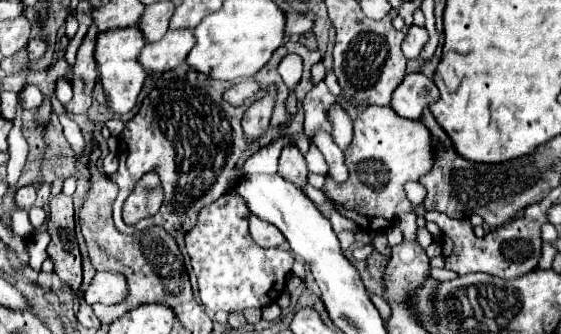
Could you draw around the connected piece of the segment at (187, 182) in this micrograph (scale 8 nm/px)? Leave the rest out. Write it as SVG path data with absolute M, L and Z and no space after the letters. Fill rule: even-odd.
M285 40L269 58L269 62L259 72L257 80L261 80L263 88L265 84L277 86L277 100L275 110L271 116L271 124L265 136L257 140L245 140L241 118L243 110L229 106L221 94L225 92L225 82L213 82L211 78L205 78L205 74L193 74L193 70L185 70L185 64L177 66L177 70L171 70L169 74L163 74L157 78L153 90L145 98L141 110L125 124L125 130L119 134L119 170L111 174L109 178L119 186L119 192L123 198L127 198L135 182L143 178L147 172L155 172L161 178L161 188L165 194L165 200L161 204L161 210L155 216L155 226L171 230L183 230L189 232L195 222L197 214L203 206L215 202L219 196L223 196L229 190L229 180L239 174L243 168L243 162L259 148L269 144L271 140L283 136L279 132L281 122L289 122L289 128L285 130L285 136L291 136L293 132L299 132L303 128L303 108L301 100L311 90L311 66L321 60L321 54L317 50L307 50L299 42ZM287 54L299 54L303 58L303 76L299 84L295 86L297 96L297 114L291 118L287 116L287 96L289 88L281 80L277 66Z

